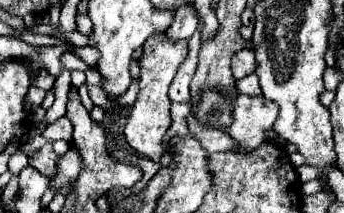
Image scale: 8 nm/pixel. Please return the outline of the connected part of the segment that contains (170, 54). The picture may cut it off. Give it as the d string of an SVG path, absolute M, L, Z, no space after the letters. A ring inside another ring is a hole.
M155 33L151 35L151 39L147 39L147 43L143 45L143 57L139 61L141 65L141 81L139 81L139 95L137 101L131 107L131 113L127 117L127 127L125 127L125 137L131 149L135 149L135 153L149 157L153 161L159 161L165 153L167 153L167 145L163 143L163 137L167 133L167 129L171 127L171 99L167 95L171 81L177 75L177 69L181 67L181 63L185 61L189 51L187 41L169 41L165 37L165 33Z

